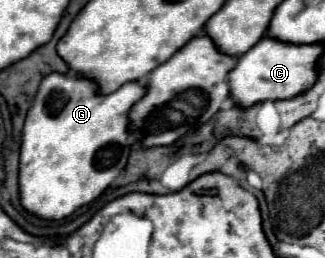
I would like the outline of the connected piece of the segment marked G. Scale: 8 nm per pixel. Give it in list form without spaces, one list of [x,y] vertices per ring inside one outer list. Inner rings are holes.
[[[51,73],[47,75],[43,81],[41,81],[41,87],[33,99],[33,105],[31,109],[27,111],[27,117],[25,117],[25,125],[23,125],[23,131],[21,131],[21,153],[19,153],[19,199],[21,199],[21,205],[25,211],[29,211],[31,215],[39,217],[39,219],[51,219],[51,221],[57,221],[57,219],[65,219],[69,217],[75,209],[91,203],[93,199],[97,199],[109,185],[111,181],[125,169],[125,163],[127,163],[127,145],[125,145],[125,139],[127,139],[127,125],[129,125],[129,119],[127,119],[127,113],[129,113],[129,107],[141,99],[141,91],[145,91],[143,85],[139,83],[125,83],[123,87],[119,87],[115,93],[111,95],[97,95],[95,93],[95,85],[87,79],[77,79],[75,75],[61,75],[61,73]]]

